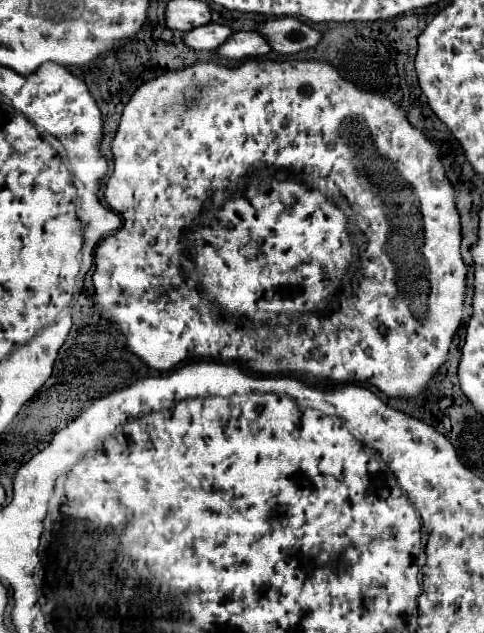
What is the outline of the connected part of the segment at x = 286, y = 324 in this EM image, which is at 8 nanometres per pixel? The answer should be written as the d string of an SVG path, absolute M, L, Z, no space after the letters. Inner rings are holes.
M214 61L194 63L192 67L186 67L182 71L170 71L168 75L160 75L160 79L152 79L136 89L136 93L124 107L118 133L112 141L112 153L114 173L106 181L104 197L108 205L116 213L120 213L122 225L108 239L103 239L98 244L92 281L96 287L98 307L110 315L110 321L122 327L128 339L128 347L132 347L132 351L136 351L136 355L140 355L140 359L144 359L150 367L166 371L190 359L213 357L225 363L239 362L240 367L260 373L294 371L306 375L314 383L358 383L372 385L388 397L416 397L424 391L434 373L444 365L452 337L462 321L462 301L466 293L466 265L460 255L460 217L454 205L454 191L448 183L448 177L444 175L436 145L426 139L418 129L414 129L408 123L404 109L392 103L388 97L360 91L354 83L342 79L332 65L322 61L246 61L240 65L240 69L226 69L224 65ZM346 125L356 127L354 133L346 131ZM266 167L273 171L295 174L305 187L298 185L288 175L266 175L260 183L259 173ZM252 174L255 174L253 187L239 183L242 180L249 183L253 178ZM406 185L408 193L400 193ZM383 201L402 203L406 239L410 241L408 257L404 257L402 253L400 259L394 259L386 253L386 245L394 229L392 221L402 219L390 219L394 207ZM354 251L357 259L353 267L348 267L348 255L354 255Z

